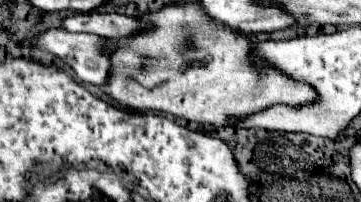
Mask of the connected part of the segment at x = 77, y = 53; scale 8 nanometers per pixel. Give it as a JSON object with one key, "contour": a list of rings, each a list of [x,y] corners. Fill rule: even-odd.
{"contour":[[[47,30],[39,36],[39,48],[45,48],[47,52],[51,52],[51,54],[59,56],[63,62],[67,62],[75,70],[75,74],[81,82],[103,86],[103,84],[107,84],[111,54],[117,50],[117,42],[95,36],[95,34],[75,34],[75,32],[67,32],[67,30]]]}

